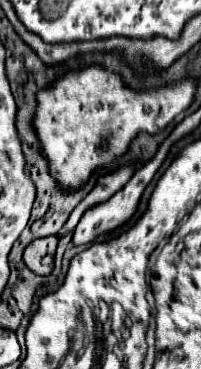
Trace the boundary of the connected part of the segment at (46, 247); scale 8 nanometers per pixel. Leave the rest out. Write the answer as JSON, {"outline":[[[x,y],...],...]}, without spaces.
{"outline":[[[47,236],[43,240],[33,240],[23,254],[23,260],[31,272],[39,276],[47,276],[53,270],[55,262],[55,250],[57,250],[57,236]]]}

